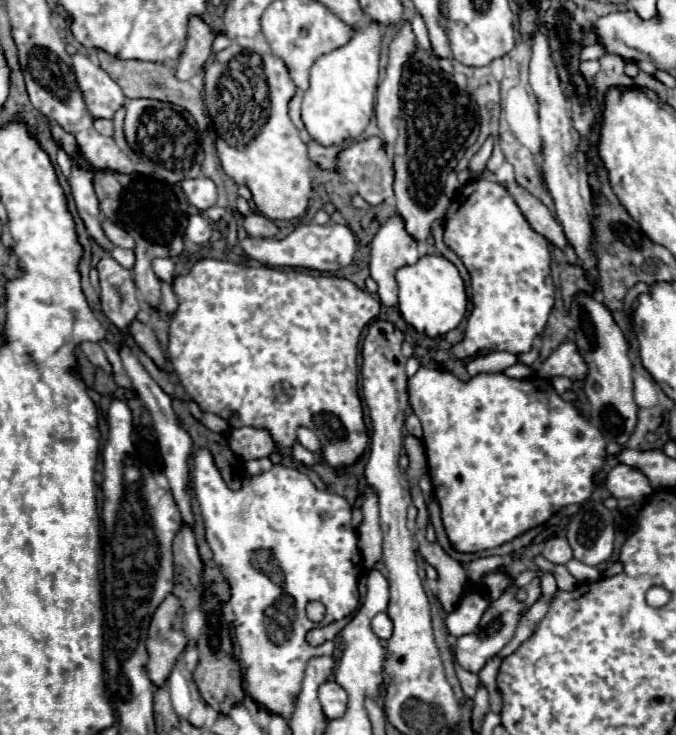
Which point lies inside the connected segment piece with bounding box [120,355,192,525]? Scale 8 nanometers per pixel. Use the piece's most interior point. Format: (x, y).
(175, 444)

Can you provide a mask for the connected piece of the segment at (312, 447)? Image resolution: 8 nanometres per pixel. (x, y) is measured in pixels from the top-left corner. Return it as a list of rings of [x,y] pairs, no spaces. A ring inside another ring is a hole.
[[[298,427],[298,441],[312,453],[318,453],[320,451],[320,443],[318,443],[318,437],[308,429],[308,427]]]

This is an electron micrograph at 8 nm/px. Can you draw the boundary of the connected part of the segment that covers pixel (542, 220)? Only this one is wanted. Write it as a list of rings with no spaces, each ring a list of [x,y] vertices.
[[[512,185],[512,187],[510,187],[510,193],[514,195],[520,211],[524,213],[526,221],[534,227],[534,231],[538,231],[538,233],[544,235],[550,243],[554,243],[556,247],[560,247],[570,263],[578,263],[576,251],[574,251],[574,247],[570,245],[570,241],[566,239],[562,225],[560,225],[558,219],[542,205],[542,201],[538,201],[536,197],[532,197],[526,189],[522,189],[522,187],[518,187],[518,185]]]

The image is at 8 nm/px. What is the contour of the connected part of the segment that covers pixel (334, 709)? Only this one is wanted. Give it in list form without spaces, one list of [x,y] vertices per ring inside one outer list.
[[[326,681],[318,689],[318,699],[322,703],[322,711],[328,719],[338,719],[346,713],[348,695],[336,681]]]

